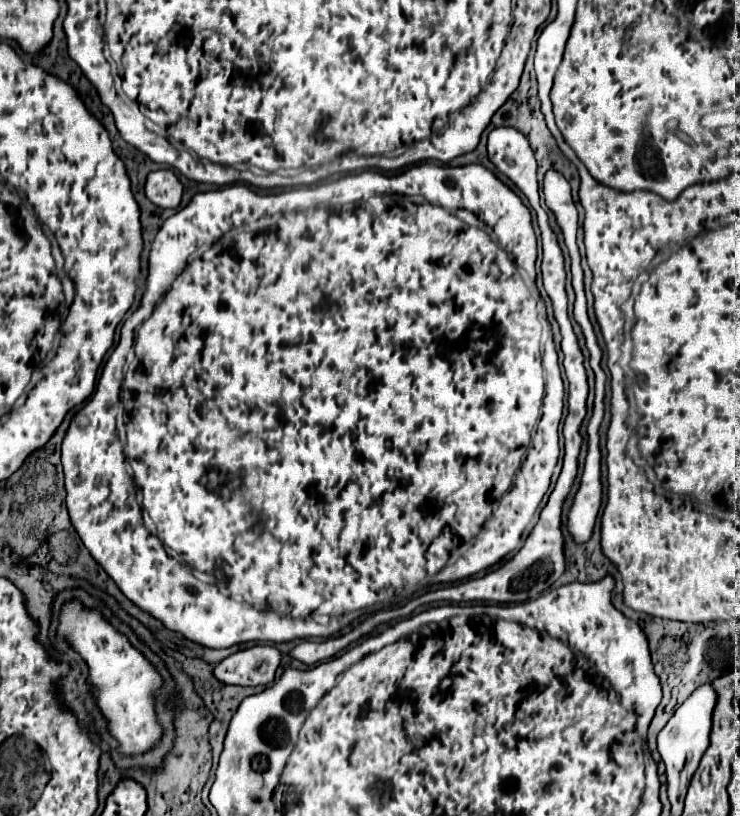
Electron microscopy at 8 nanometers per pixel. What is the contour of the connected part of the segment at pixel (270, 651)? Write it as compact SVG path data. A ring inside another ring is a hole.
M253 646L239 650L215 666L215 678L225 684L265 686L275 678L281 652L275 646Z

